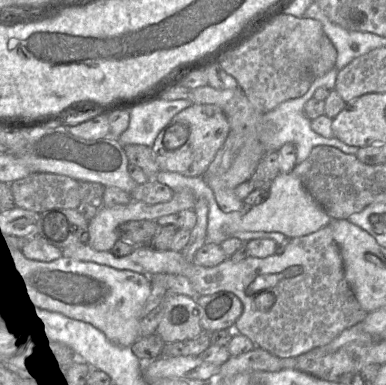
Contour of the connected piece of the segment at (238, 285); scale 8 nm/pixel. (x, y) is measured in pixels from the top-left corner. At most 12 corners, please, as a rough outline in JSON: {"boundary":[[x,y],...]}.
{"boundary":[[330,226],[282,254],[214,267],[138,246],[62,256],[231,292],[235,331],[280,358],[325,346],[368,314]]}

